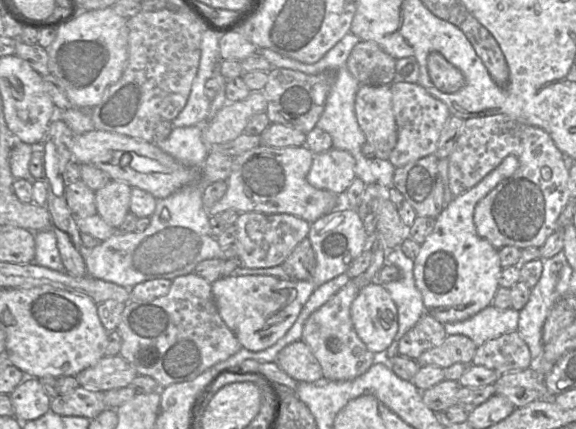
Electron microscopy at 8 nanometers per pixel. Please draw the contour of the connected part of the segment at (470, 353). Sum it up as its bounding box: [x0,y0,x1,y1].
[415,335,477,368]

